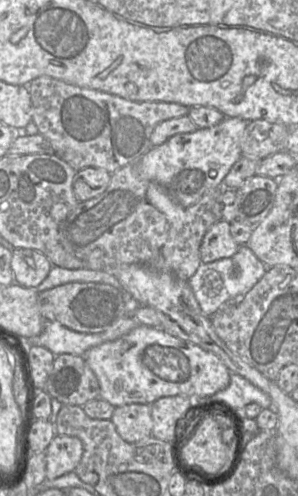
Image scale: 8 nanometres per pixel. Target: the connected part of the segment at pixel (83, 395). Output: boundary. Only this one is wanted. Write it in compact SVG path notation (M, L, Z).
M70 354L55 356L43 390L62 405L80 407L100 394L98 380L84 357Z

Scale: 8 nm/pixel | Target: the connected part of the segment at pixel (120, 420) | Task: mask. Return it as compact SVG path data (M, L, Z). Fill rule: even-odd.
M129 404L115 407L111 422L127 443L137 443L152 436L151 405Z

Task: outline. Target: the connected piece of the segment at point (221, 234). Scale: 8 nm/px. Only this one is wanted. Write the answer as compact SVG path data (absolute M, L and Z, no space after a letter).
M220 220L205 233L200 246L201 264L231 258L238 251L240 246L230 234L230 224Z

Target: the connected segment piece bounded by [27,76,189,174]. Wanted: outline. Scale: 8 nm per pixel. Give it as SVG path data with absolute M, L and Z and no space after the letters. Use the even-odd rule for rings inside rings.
M40 76L32 80L27 85L27 87L31 98L32 122L37 126L38 134L41 134L44 138L46 138L54 149L56 156L68 163L76 172L84 168L102 168L112 174L126 165L136 163L152 147L150 136L154 128L160 122L188 115L189 111L189 108L182 104L165 101L132 101L115 94L104 92L98 89L92 89L89 87L76 86L49 76Z

